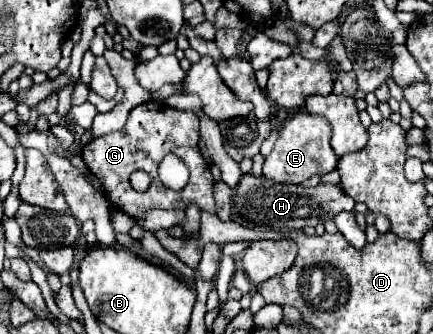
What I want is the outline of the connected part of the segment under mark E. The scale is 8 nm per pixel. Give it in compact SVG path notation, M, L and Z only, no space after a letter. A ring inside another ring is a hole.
M305 111L293 113L279 129L277 143L263 163L263 175L277 183L295 183L297 185L313 175L325 175L325 173L333 171L337 167L339 159L337 159L337 155L333 155L329 139L331 139L331 131L329 131L329 123L325 117L311 115Z

